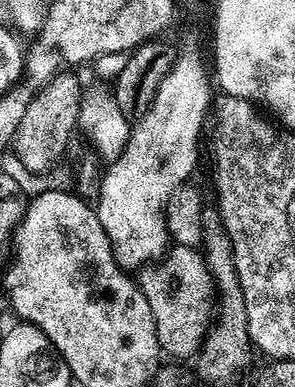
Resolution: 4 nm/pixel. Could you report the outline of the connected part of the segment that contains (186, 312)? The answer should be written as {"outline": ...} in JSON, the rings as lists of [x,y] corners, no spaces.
{"outline":[[[175,244],[168,247],[158,262],[138,269],[137,283],[149,298],[153,322],[157,322],[157,342],[164,353],[171,356],[194,357],[203,347],[207,329],[217,312],[215,283],[206,258],[198,247]]]}

